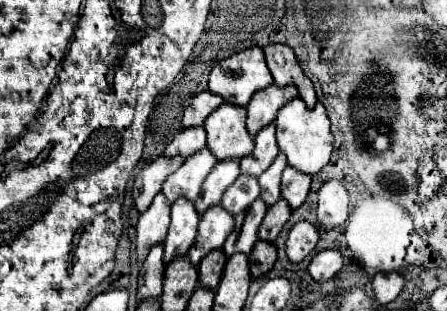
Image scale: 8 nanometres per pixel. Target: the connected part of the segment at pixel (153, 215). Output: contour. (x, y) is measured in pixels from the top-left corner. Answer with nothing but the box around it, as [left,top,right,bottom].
[137,193,171,263]

